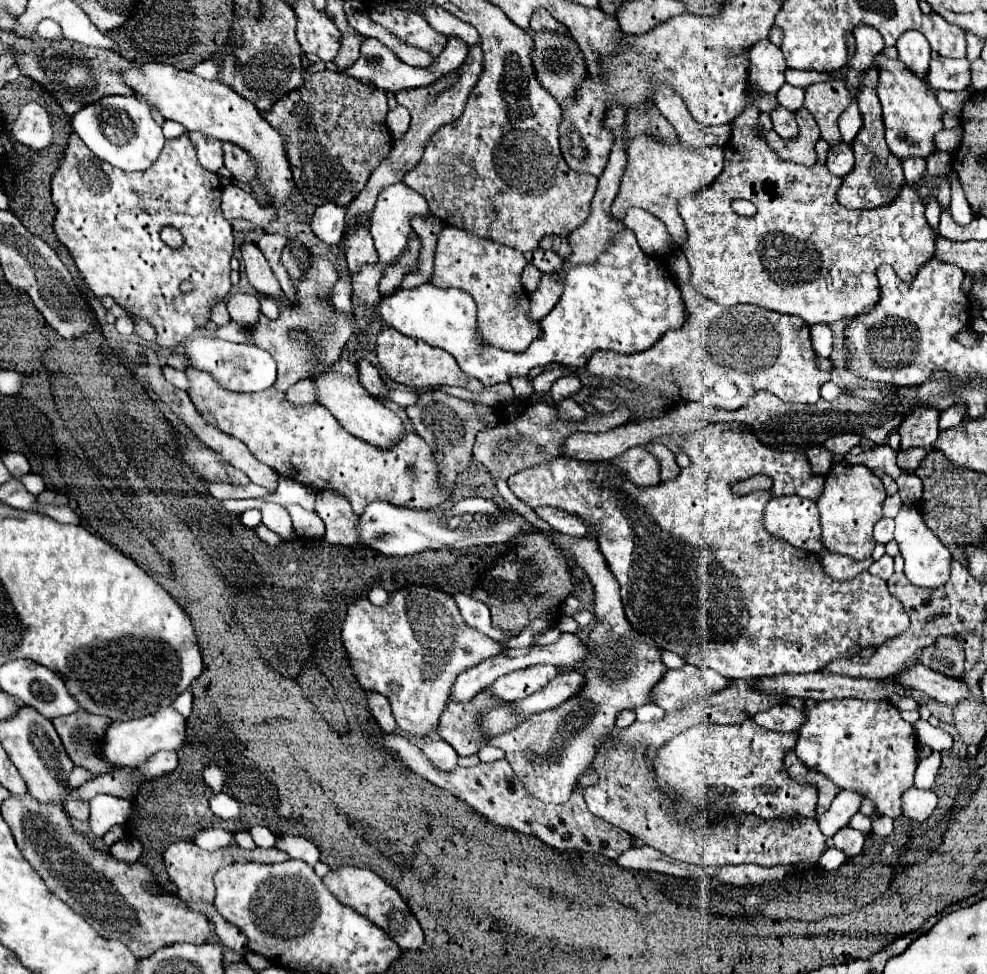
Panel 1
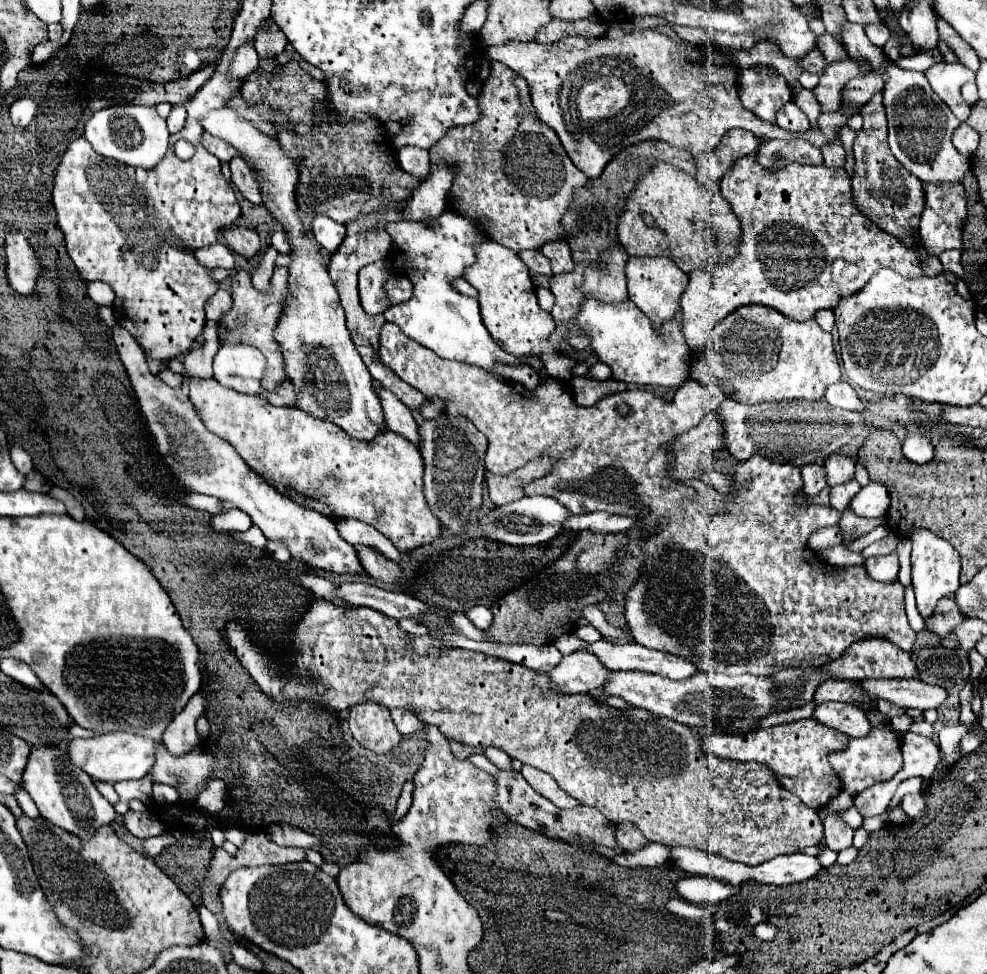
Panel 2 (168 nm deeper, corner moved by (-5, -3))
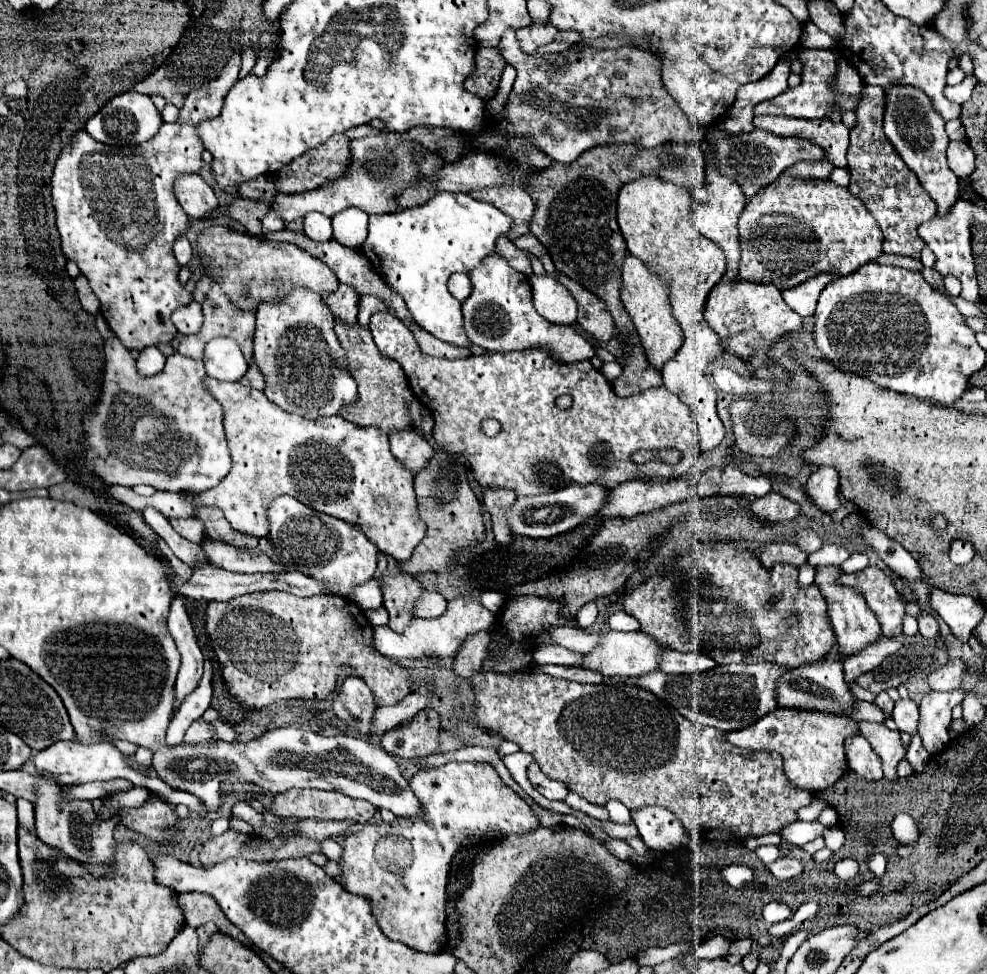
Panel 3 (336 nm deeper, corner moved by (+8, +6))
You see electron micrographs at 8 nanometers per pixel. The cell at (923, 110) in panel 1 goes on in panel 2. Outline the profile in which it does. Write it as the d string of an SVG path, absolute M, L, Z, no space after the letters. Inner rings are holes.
M846 21L842 25L842 43L852 59L868 61L872 69L880 71L884 77L884 107L888 115L888 141L894 157L922 183L962 183L966 171L970 169L970 159L956 151L952 145L952 133L960 125L954 119L954 113L934 95L930 83L926 81L924 73L918 71L904 71L896 65L886 65L886 53L880 47L874 47L864 27L858 23Z

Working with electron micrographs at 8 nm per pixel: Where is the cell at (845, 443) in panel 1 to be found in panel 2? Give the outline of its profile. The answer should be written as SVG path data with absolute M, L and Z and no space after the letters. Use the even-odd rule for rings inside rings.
M830 455L824 467L826 467L826 481L830 487L854 479L854 461L844 455Z

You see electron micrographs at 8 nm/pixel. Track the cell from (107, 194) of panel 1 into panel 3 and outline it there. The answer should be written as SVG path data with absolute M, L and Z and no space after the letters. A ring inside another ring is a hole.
M233 28L229 32L233 42L233 56L223 68L221 76L211 80L207 86L189 92L179 112L179 120L173 124L163 124L157 136L137 146L107 146L93 140L85 130L79 130L77 134L73 134L55 162L51 176L51 196L63 252L67 260L75 262L81 274L89 280L95 296L101 302L101 314L105 316L113 334L129 350L143 350L147 346L155 346L157 342L171 342L177 334L177 328L171 322L171 314L177 308L193 302L191 292L185 288L185 284L179 282L181 266L173 256L175 238L183 236L189 230L189 216L175 198L173 182L181 174L199 174L203 166L201 152L205 148L195 132L195 126L203 118L215 118L219 114L227 90L239 80L239 34L239 28Z

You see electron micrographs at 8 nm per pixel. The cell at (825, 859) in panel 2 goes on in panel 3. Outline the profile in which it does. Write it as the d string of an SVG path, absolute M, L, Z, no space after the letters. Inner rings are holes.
M793 822L789 826L785 826L781 830L781 836L785 838L785 842L791 842L791 844L797 844L797 846L803 846L811 840L815 840L817 836L821 836L825 832L825 826L819 824L819 822Z

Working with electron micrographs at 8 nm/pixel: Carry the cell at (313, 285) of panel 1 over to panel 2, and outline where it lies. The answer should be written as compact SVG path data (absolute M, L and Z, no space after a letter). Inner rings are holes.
M276 267L274 275L270 279L270 289L258 291L254 289L250 275L246 271L236 271L232 277L232 307L222 315L218 321L218 339L220 345L226 343L248 343L258 347L264 357L266 357L266 371L262 377L262 387L264 389L276 389L278 383L286 379L284 375L284 363L282 363L282 353L278 351L278 345L274 343L274 327L278 323L278 315L282 313L284 307L284 293L286 293L286 283L288 283L288 269L286 267Z

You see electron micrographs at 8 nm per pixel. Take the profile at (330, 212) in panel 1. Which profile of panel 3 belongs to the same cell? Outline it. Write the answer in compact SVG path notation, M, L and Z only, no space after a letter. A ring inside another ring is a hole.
M309 212L305 216L305 222L303 222L303 228L305 228L305 234L315 240L315 242L327 242L333 238L333 228L331 228L331 218L323 216L323 214L317 214L317 212Z

